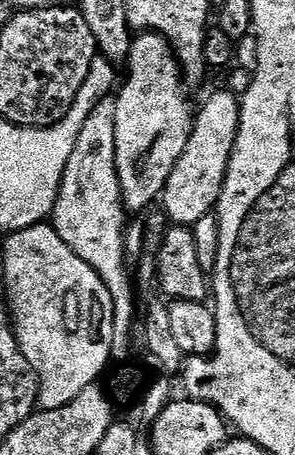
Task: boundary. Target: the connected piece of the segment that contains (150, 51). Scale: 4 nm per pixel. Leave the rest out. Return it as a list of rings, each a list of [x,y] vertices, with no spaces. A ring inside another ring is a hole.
[[[142,31],[131,40],[130,43],[130,59],[128,62],[128,70],[130,74],[126,77],[126,82],[121,82],[120,88],[117,90],[114,102],[116,103],[116,171],[120,179],[120,191],[122,192],[122,203],[126,206],[131,214],[142,213],[145,214],[151,208],[150,204],[157,202],[161,198],[164,187],[168,183],[168,175],[172,175],[172,171],[176,167],[176,163],[180,159],[180,155],[184,155],[184,147],[188,147],[188,139],[190,132],[194,130],[195,114],[190,113],[190,101],[186,98],[188,92],[187,86],[184,84],[182,76],[182,67],[178,64],[178,60],[174,57],[174,48],[170,42],[162,37],[160,34],[153,31]]]

